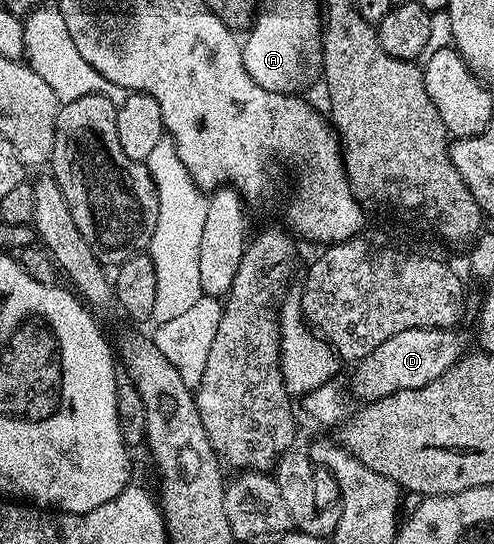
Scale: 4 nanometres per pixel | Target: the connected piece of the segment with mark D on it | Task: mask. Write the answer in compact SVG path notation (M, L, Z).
M429 326L396 332L392 340L380 344L376 352L372 352L353 367L355 386L366 400L373 400L432 384L432 380L444 376L444 372L453 368L467 353L466 338L460 331L458 328Z

